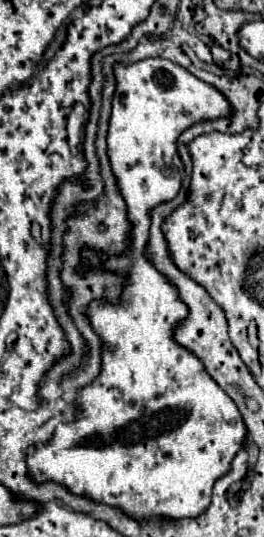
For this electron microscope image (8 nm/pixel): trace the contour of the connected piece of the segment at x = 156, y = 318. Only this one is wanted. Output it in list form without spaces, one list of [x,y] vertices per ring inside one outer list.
[[[166,58],[116,64],[114,72],[116,94],[108,130],[108,156],[120,192],[128,204],[132,238],[130,254],[106,260],[106,268],[126,274],[128,284],[124,286],[120,306],[104,302],[92,302],[88,306],[90,324],[106,344],[102,354],[102,374],[90,386],[80,390],[80,410],[76,420],[70,424],[58,424],[48,444],[32,446],[28,450],[26,464],[36,482],[60,482],[70,492],[118,506],[136,520],[156,516],[196,518],[208,508],[214,482],[230,472],[234,456],[246,446],[248,428],[238,406],[206,372],[200,358],[174,340],[176,326],[182,326],[188,318],[188,306],[184,306],[178,288],[156,270],[148,258],[146,246],[150,238],[152,208],[176,198],[182,186],[180,172],[184,172],[184,164],[178,156],[180,134],[198,122],[228,118],[234,110],[220,90]]]

